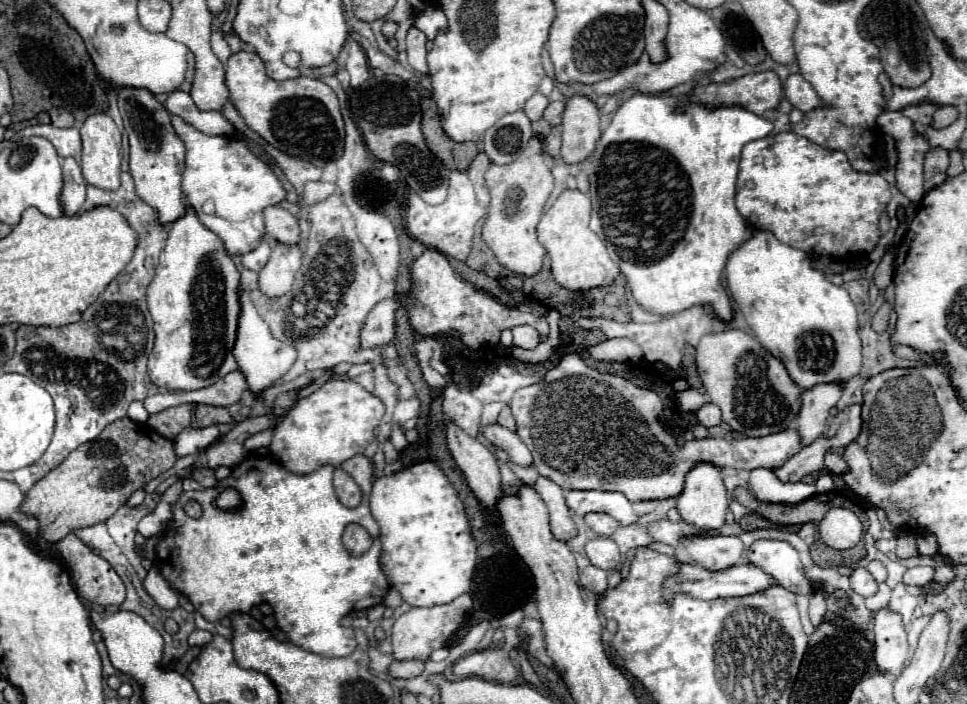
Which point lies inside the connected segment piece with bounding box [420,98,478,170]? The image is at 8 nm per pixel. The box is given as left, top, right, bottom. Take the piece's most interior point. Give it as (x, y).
(455, 156)

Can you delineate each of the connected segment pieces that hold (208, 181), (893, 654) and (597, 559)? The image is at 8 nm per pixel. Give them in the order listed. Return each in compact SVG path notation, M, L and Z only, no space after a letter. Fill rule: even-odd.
M172 116L176 134L186 144L186 170L182 178L182 192L188 206L194 208L198 220L222 238L230 256L242 256L254 250L264 236L262 212L286 200L286 190L274 170L252 154L242 138L208 136L194 130L180 116ZM214 198L226 198L228 204L214 206Z
M882 608L876 612L874 620L874 660L878 670L890 676L902 674L908 660L908 640L906 630L902 626L900 614L890 608Z
M596 538L586 544L588 560L602 570L616 570L622 564L618 544L612 538Z

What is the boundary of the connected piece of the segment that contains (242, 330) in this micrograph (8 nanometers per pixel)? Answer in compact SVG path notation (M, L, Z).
M240 290L240 314L238 314L238 330L236 330L236 344L232 348L232 354L240 366L240 372L246 378L248 390L256 394L258 398L266 388L270 388L276 380L280 380L296 362L296 350L294 346L286 346L282 340L274 338L270 332L270 326L262 320L262 316L256 312L254 304L250 302L246 290Z

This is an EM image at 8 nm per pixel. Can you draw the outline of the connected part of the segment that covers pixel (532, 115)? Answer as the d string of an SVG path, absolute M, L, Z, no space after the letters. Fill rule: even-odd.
M536 92L536 94L526 102L526 106L524 106L524 114L526 114L532 122L536 122L536 120L542 118L542 112L544 112L546 106L548 106L548 98L542 96L540 92Z

